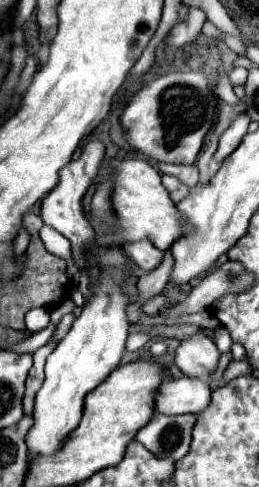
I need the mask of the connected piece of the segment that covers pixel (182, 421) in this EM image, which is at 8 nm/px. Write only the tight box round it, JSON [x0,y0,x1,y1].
[136,413,196,461]

